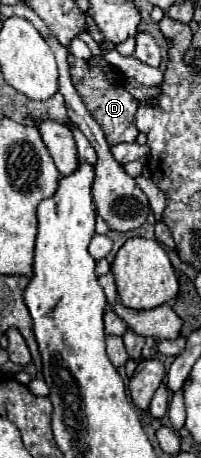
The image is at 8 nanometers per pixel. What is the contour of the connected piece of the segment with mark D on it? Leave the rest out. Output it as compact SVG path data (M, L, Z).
M105 55L91 57L89 61L87 59L71 57L69 67L71 67L69 71L71 71L71 79L73 79L73 85L75 85L77 93L81 95L83 103L91 111L93 119L101 125L109 145L117 145L117 143L123 143L123 141L125 143L133 143L137 139L137 135L139 135L139 131L135 127L135 113L137 113L139 101L123 85L111 83L107 79L105 69L109 69L109 63L107 63Z

